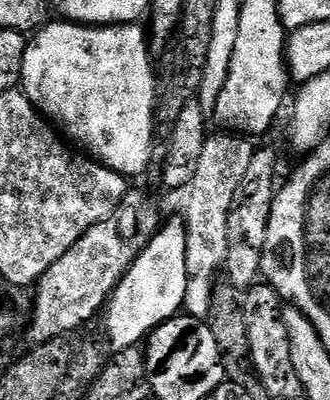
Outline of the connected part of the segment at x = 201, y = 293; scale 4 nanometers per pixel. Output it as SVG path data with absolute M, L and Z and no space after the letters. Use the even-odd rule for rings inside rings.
M217 132L208 135L202 151L196 159L193 169L193 178L190 182L175 190L169 190L165 195L163 202L164 208L181 219L186 227L186 250L183 253L183 264L185 262L186 275L188 276L187 290L183 306L188 317L196 320L206 319L210 308L210 298L212 296L213 281L215 275L213 272L217 266L222 267L227 260L229 252L229 236L228 236L228 214L235 204L234 196L239 188L243 176L245 176L251 158L256 152L254 143L244 135L234 135L232 133Z

